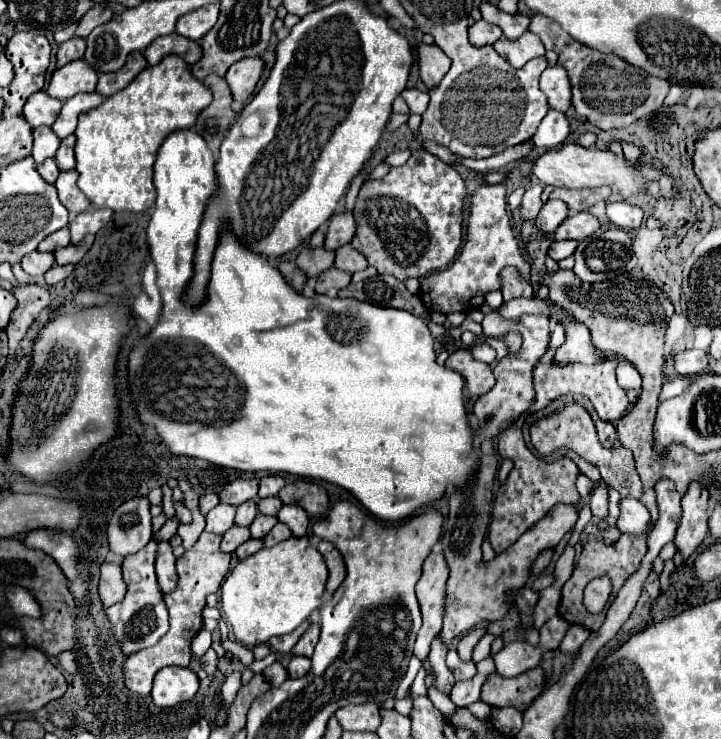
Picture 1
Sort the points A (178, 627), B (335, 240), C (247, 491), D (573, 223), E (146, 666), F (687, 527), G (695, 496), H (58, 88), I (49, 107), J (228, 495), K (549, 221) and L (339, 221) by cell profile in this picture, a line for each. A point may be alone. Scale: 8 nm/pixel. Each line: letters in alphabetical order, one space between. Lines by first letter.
A E
B L
C J
D
F G
H
I
K

